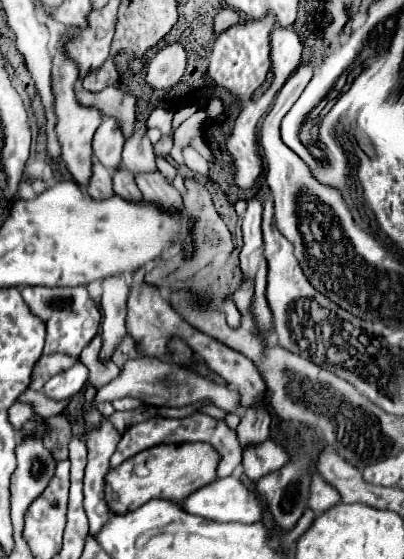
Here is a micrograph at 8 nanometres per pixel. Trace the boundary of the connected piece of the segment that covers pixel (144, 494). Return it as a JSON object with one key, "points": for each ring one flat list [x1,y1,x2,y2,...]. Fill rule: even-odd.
{"points":[[181,443,181,445,155,445,151,449,145,449,125,461,125,465,119,465,117,469,109,471,105,493,109,493,109,509,113,509,117,515,129,513,137,509,139,505,145,505,151,499,169,499,175,503,183,503,185,497,195,493,197,489,213,483,217,479,217,465,221,457,209,443],[143,463,149,473,145,477,135,475,135,465]]}

